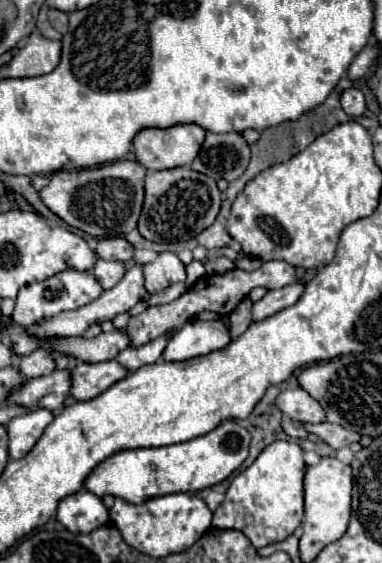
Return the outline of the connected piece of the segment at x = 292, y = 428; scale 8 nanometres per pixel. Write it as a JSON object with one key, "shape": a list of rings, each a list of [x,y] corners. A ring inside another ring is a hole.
{"shape":[[[288,416],[282,418],[282,430],[292,438],[306,438],[308,436],[308,432],[304,430],[304,424],[296,422],[296,420],[290,420]]]}

